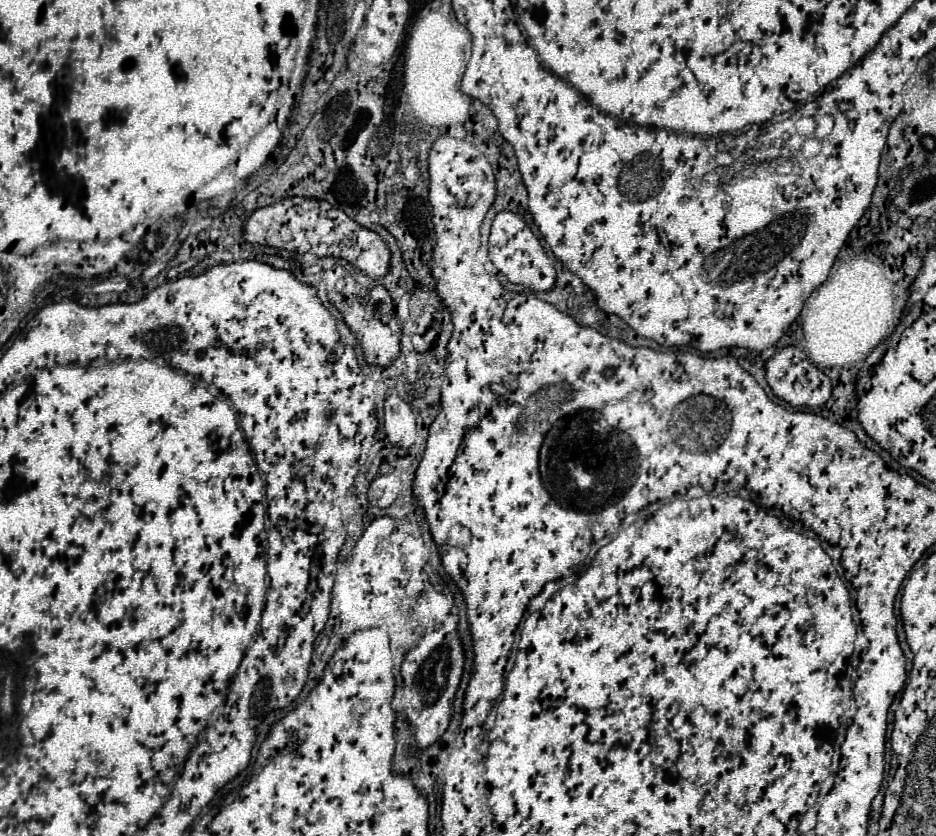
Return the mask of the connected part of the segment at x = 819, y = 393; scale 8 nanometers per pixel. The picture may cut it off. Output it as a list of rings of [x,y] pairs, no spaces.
[[[784,346],[766,362],[766,380],[772,392],[792,406],[816,408],[830,398],[830,378],[818,370],[808,356],[804,356],[804,350],[796,346]]]

